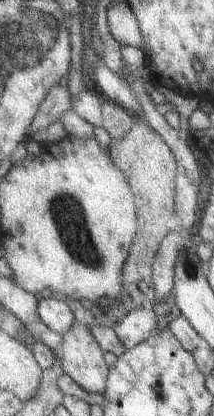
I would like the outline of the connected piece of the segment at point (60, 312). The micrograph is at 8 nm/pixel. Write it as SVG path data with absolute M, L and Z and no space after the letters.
M39 297L37 314L38 321L60 335L68 332L76 322L72 309L64 300Z

